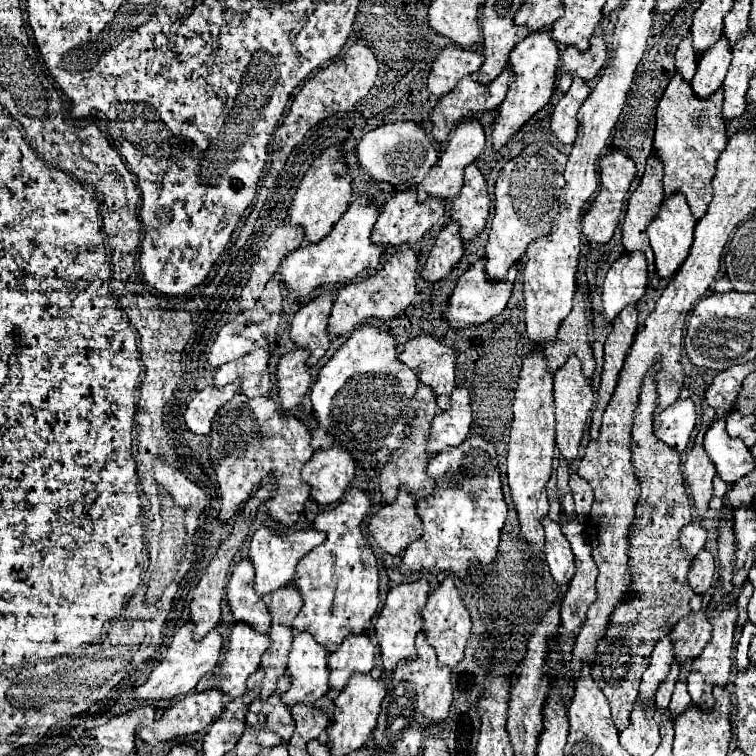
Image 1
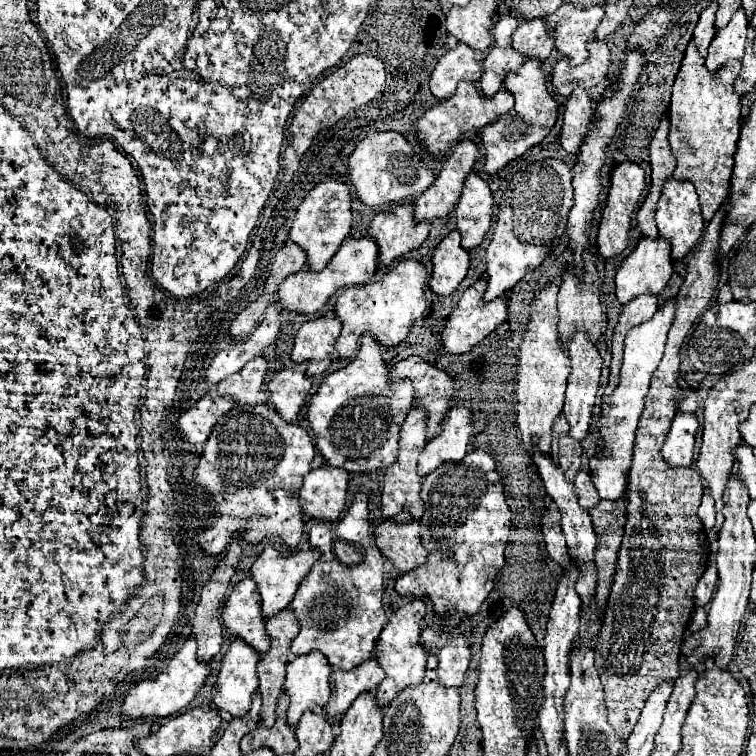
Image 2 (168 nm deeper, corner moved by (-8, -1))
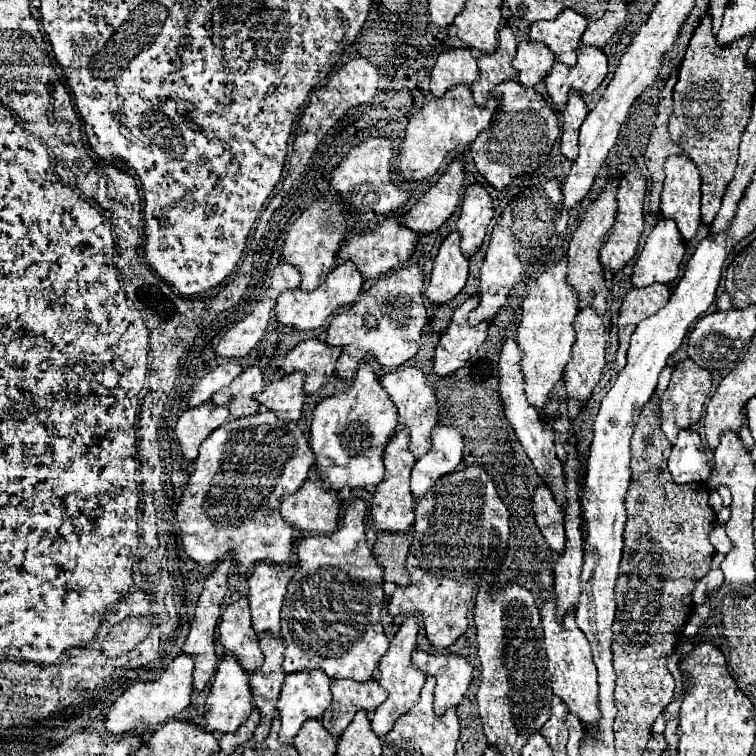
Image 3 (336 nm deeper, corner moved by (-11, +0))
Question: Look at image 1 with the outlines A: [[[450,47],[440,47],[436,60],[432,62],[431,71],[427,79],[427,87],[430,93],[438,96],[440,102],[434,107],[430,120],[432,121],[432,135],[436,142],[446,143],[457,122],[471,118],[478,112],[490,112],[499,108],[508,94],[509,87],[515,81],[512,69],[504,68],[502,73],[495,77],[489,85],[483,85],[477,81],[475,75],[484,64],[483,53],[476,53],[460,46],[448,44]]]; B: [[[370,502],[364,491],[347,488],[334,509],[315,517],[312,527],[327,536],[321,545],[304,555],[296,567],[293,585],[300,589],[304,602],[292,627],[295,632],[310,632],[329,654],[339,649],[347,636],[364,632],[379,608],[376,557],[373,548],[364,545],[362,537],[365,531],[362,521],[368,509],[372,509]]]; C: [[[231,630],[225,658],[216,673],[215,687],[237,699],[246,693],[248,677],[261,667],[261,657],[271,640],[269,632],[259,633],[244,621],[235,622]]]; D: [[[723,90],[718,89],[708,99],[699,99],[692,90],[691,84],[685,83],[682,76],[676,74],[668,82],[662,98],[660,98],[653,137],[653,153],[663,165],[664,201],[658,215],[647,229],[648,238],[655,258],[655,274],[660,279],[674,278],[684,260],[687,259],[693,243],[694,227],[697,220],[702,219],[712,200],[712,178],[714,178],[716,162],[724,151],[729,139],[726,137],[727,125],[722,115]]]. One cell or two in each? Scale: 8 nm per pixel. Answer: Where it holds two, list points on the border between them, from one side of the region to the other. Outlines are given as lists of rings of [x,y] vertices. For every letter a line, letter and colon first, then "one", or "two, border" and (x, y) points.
A: two, border (474, 75), (472, 73), (466, 74), (449, 92), (440, 98)
B: one
C: one
D: two, border (665, 198), (679, 192), (685, 197), (690, 212), (697, 219)

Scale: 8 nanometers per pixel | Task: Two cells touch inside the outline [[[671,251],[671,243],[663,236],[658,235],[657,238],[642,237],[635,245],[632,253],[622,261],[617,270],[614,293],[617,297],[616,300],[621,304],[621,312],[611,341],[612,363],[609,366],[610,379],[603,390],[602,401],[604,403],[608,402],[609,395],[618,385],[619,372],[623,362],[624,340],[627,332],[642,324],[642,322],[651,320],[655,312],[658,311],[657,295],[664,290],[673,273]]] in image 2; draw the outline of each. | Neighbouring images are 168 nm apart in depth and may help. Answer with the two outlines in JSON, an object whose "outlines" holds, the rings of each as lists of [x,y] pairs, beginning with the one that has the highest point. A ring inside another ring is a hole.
{"outlines":[[[[663,236],[657,238],[642,237],[632,253],[622,261],[615,277],[614,293],[616,300],[624,305],[644,293],[658,295],[668,284],[673,273],[673,259],[671,258],[671,243]]],[[[652,293],[640,294],[634,300],[621,305],[620,316],[617,320],[618,324],[615,326],[614,337],[611,341],[612,363],[609,366],[610,379],[603,390],[602,401],[604,403],[608,402],[609,395],[618,385],[619,372],[623,362],[624,340],[627,332],[642,324],[642,322],[651,320],[655,312],[658,311],[658,307],[657,295]]]]}

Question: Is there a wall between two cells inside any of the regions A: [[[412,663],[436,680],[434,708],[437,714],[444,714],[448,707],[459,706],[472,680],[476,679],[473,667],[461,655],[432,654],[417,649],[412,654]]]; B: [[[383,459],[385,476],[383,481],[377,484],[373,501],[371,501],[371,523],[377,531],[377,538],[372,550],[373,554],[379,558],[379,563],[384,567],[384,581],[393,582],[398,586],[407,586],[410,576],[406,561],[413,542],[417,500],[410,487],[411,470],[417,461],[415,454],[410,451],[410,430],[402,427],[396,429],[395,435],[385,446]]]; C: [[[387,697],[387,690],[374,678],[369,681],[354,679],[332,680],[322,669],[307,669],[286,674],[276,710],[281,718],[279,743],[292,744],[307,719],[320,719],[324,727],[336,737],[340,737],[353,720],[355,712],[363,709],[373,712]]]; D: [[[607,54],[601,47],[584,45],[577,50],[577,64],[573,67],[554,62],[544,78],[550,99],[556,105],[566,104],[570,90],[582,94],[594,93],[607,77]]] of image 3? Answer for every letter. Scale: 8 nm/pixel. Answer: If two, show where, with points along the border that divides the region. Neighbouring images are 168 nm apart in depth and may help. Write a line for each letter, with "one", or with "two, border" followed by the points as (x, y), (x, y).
A: one
B: two, border (412, 529), (404, 532), (391, 530), (379, 530), (377, 532)
C: two, border (332, 680), (330, 684), (331, 700), (320, 718)
D: one

